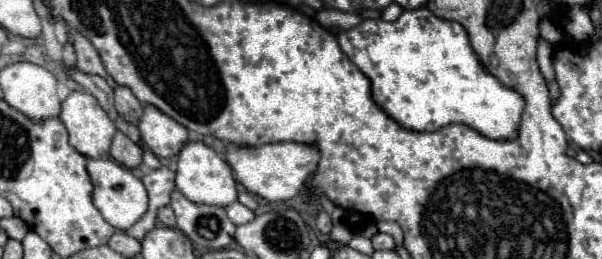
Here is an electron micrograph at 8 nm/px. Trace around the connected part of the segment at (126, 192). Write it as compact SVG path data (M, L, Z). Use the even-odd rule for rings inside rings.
M89 159L87 171L93 181L93 203L101 211L103 219L111 223L115 229L125 231L133 227L147 213L147 191L141 179L137 179L131 171L123 169L113 159Z

